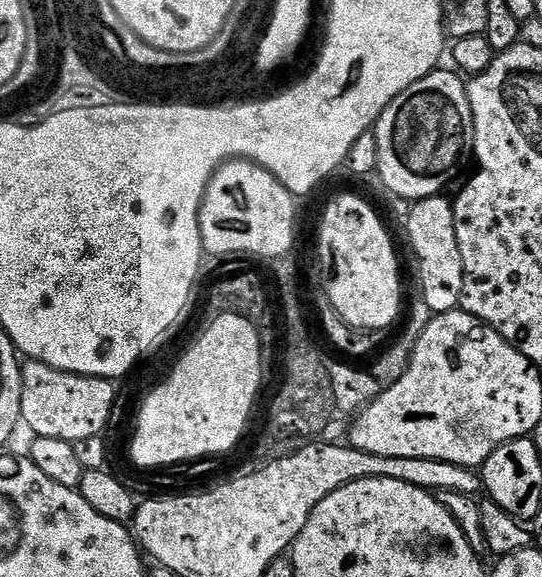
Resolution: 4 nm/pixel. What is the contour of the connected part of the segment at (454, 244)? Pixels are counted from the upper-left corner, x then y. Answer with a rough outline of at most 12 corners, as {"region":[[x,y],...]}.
{"region":[[416,199],[409,242],[420,301],[434,315],[461,305],[465,283],[453,202]]}

